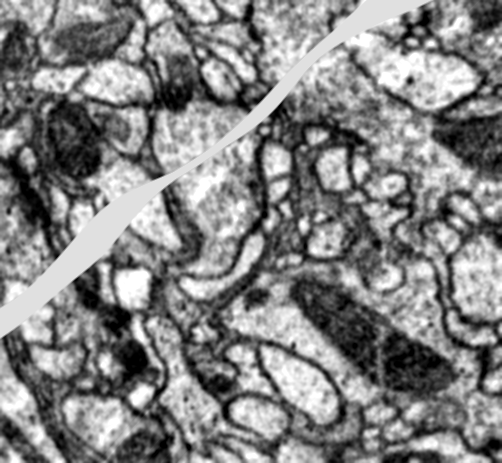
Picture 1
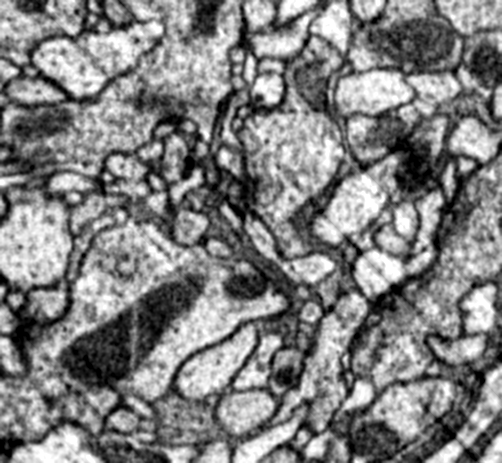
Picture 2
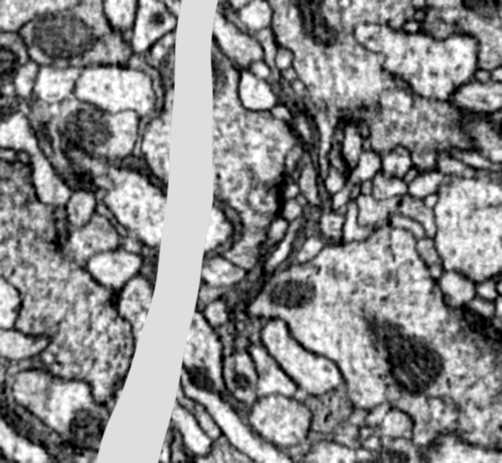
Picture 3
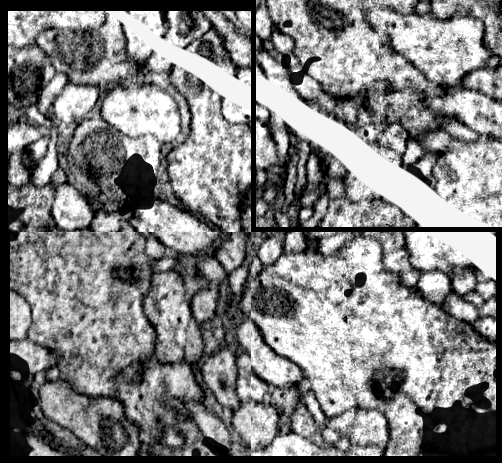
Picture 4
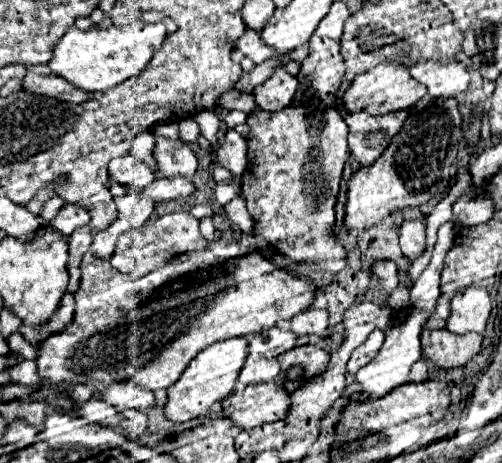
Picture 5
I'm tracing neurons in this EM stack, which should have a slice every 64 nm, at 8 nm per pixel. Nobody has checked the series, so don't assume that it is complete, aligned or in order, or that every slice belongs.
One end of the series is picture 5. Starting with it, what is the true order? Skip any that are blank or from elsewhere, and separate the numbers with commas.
5, 1, 2, 3, 4

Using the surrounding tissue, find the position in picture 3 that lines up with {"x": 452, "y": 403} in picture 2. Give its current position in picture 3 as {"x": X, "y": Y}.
{"x": 17, "y": 396}

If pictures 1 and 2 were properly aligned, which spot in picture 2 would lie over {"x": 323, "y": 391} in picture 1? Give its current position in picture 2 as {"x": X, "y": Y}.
{"x": 188, "y": 379}

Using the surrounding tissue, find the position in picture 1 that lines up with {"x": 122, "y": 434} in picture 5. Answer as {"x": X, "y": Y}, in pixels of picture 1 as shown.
{"x": 389, "y": 446}

